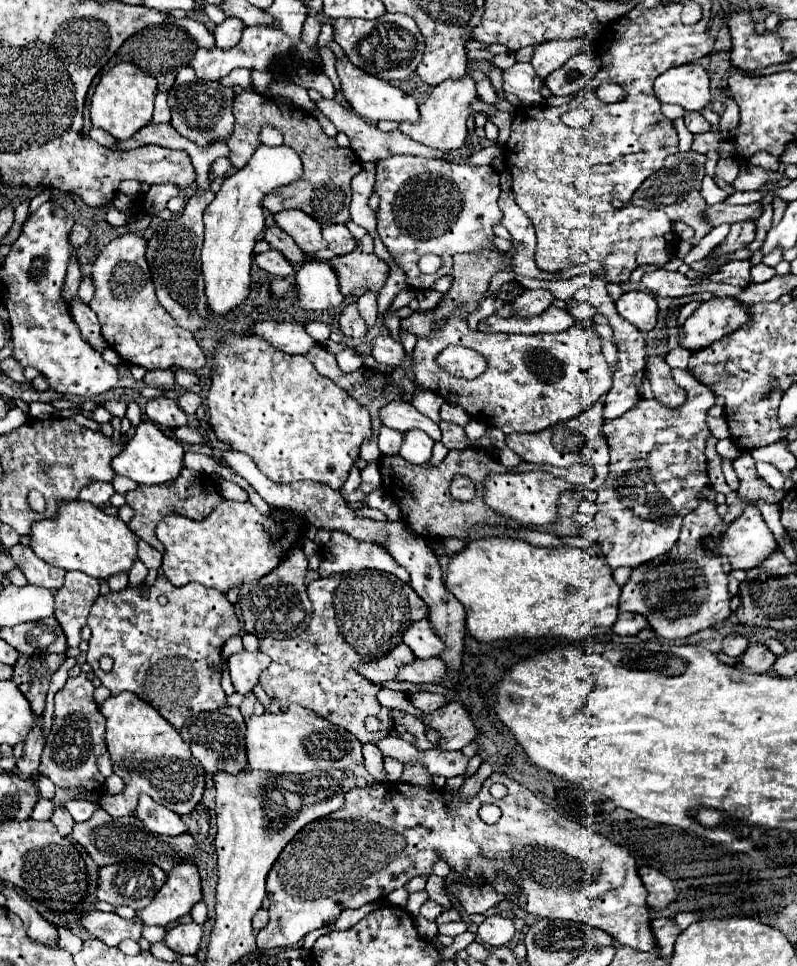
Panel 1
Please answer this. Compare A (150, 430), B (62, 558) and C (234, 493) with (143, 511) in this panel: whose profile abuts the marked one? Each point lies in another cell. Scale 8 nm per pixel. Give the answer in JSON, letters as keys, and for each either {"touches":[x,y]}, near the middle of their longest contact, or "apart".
{"A":{"touches":[165,482]},"B":{"touches":[132,531]},"C":{"touches":[219,491]}}

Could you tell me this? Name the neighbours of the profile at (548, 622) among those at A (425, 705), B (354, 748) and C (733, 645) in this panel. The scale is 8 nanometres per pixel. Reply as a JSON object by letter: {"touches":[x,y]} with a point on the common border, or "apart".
{"A":"apart","B":"apart","C":"apart"}

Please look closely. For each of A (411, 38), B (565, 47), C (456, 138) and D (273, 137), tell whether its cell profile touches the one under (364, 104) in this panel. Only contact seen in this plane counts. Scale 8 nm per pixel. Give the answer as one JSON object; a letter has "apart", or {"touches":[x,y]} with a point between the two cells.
{"A":{"touches":[365,71]},"B":"apart","C":{"touches":[416,119]},"D":"apart"}

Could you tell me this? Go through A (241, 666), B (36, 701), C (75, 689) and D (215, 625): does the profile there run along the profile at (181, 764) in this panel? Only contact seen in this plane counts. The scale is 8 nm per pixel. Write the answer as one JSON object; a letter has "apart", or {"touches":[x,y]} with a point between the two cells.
{"A":"apart","B":"apart","C":{"touches":[104,726]},"D":{"touches":[148,704]}}

